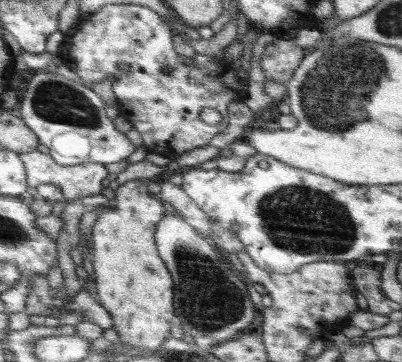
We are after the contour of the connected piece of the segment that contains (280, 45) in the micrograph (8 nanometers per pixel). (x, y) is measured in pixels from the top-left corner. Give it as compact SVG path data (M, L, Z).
M279 36L265 47L261 56L261 68L267 80L276 80L284 84L291 78L293 71L305 57L305 50L297 47L292 40Z

